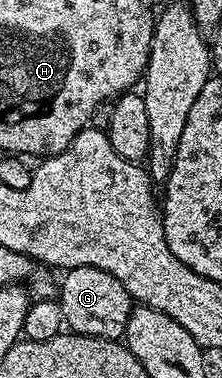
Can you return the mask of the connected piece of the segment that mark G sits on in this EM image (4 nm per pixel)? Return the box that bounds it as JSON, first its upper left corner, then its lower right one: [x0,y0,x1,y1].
[57,268,133,339]

